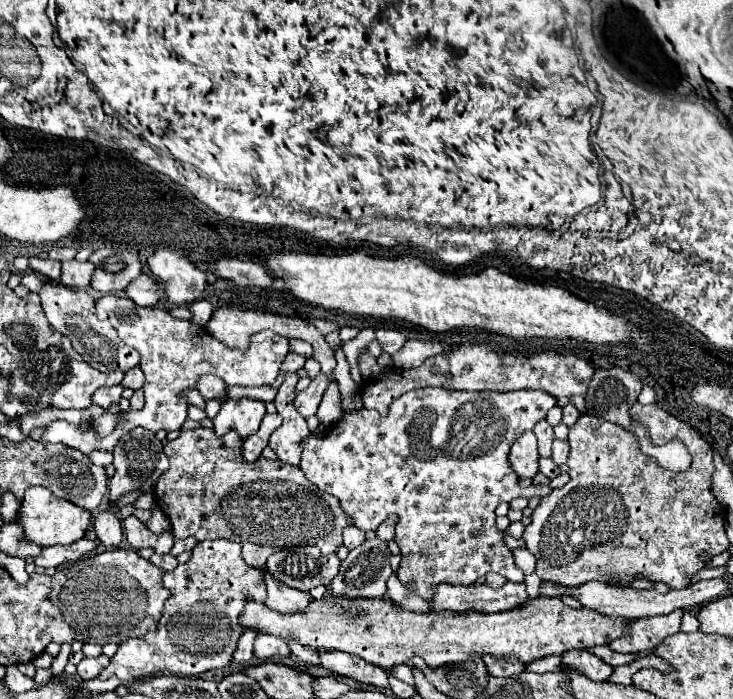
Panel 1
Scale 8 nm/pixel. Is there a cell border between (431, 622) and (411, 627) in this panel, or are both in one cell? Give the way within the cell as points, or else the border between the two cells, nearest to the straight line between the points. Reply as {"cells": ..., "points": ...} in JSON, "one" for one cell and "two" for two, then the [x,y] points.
{"cells":"one","points":[[421,624]]}

